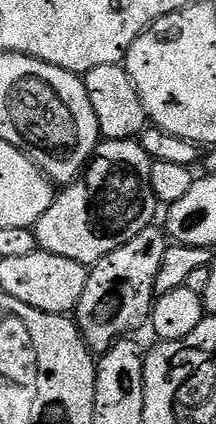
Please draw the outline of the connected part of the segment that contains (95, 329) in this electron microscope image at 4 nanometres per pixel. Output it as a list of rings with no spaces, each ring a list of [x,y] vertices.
[[[160,226],[143,229],[139,237],[131,237],[127,245],[107,253],[98,263],[92,264],[83,297],[75,312],[75,322],[83,341],[94,356],[110,351],[120,339],[126,338],[140,323],[148,324],[153,314],[153,300],[157,295],[155,281],[163,253],[167,253],[170,240]]]

